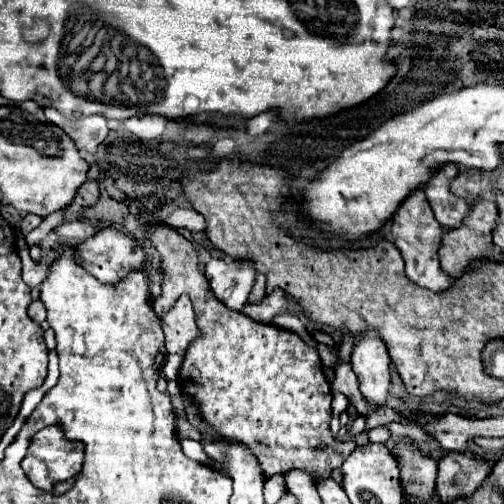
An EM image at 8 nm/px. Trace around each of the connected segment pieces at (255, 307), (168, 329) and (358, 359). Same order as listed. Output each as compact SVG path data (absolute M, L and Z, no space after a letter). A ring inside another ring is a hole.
M276 288L272 290L270 294L266 294L260 302L254 302L254 304L246 304L242 308L242 312L246 316L250 316L252 320L260 320L260 322L272 322L272 318L276 314L282 314L282 312L290 312L290 314L304 314L306 310L296 302L292 300L284 290Z
M182 295L168 316L162 318L168 352L184 354L186 346L200 336L198 324L194 322L194 309L187 295Z
M366 330L352 352L352 370L358 376L360 392L370 406L384 406L390 386L390 356L384 340L374 330Z

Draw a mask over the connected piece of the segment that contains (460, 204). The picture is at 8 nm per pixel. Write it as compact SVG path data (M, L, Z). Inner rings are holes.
M444 164L438 168L438 172L432 174L432 178L424 186L424 194L436 214L436 220L442 224L442 228L458 228L468 212L466 200L454 196L448 188L450 180L458 174L458 168L454 164Z

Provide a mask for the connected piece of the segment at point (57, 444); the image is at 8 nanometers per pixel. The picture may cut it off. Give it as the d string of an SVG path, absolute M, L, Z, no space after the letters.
M50 426L34 434L28 446L28 452L22 460L22 470L26 472L26 476L34 486L38 486L40 490L52 492L56 484L78 476L78 472L82 470L82 462L84 462L84 444L76 440L66 440L62 426Z

